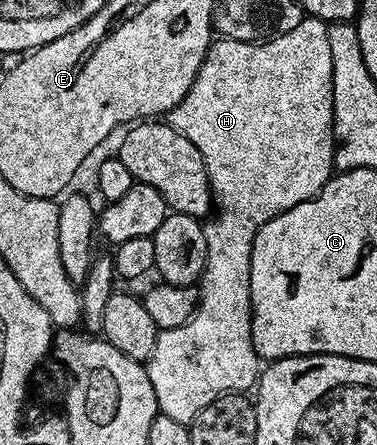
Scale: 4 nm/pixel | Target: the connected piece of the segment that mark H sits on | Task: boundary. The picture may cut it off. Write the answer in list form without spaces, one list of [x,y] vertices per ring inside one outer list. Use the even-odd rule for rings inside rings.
[[[305,16],[302,22],[298,22],[298,26],[294,26],[294,30],[290,30],[290,34],[282,34],[273,40],[238,42],[237,40],[225,40],[223,38],[213,39],[212,45],[208,47],[206,58],[194,78],[194,86],[190,86],[186,98],[182,98],[182,102],[178,102],[178,106],[174,106],[171,112],[167,113],[166,123],[174,130],[181,132],[186,138],[190,138],[190,142],[194,142],[194,146],[198,146],[198,150],[202,154],[202,162],[206,162],[206,174],[212,187],[212,198],[218,211],[204,224],[206,262],[204,263],[204,273],[198,281],[200,302],[196,305],[196,313],[182,326],[174,326],[174,330],[157,331],[154,354],[150,354],[150,358],[146,361],[150,386],[154,386],[154,398],[156,399],[159,415],[174,418],[174,422],[191,425],[193,418],[202,410],[206,410],[206,406],[210,406],[210,402],[214,402],[214,398],[224,396],[227,392],[247,393],[259,381],[262,361],[252,345],[252,303],[250,302],[252,240],[256,236],[256,231],[266,221],[272,220],[278,214],[282,214],[310,198],[314,198],[320,193],[322,186],[326,186],[326,182],[332,179],[334,175],[334,150],[336,149],[336,143],[332,137],[333,106],[334,62],[330,59],[328,24],[313,16]]]

